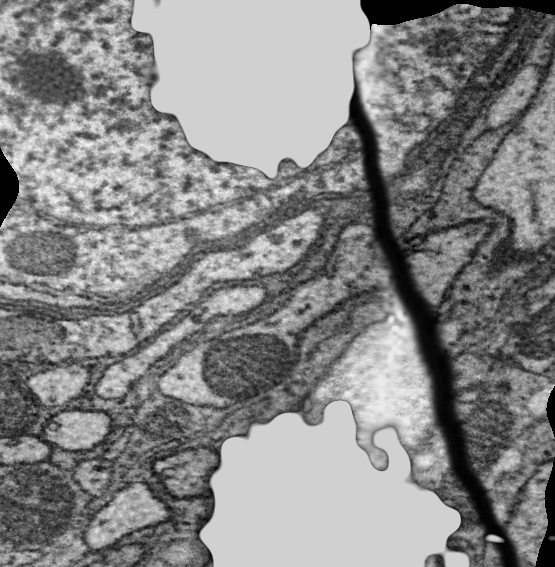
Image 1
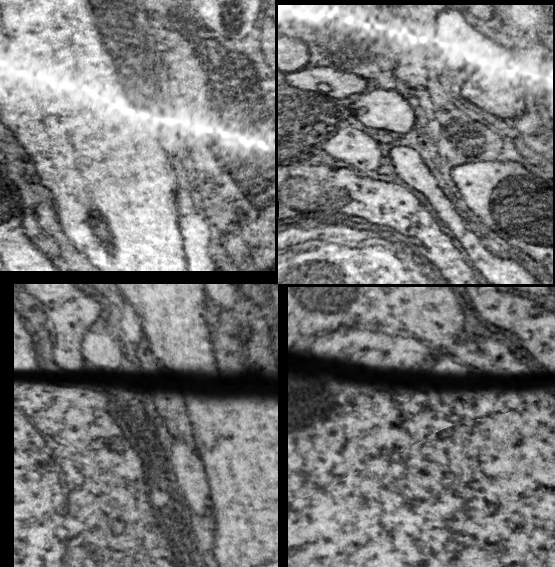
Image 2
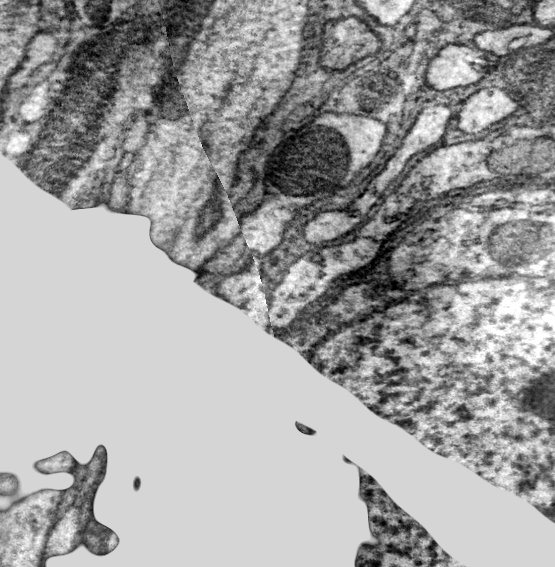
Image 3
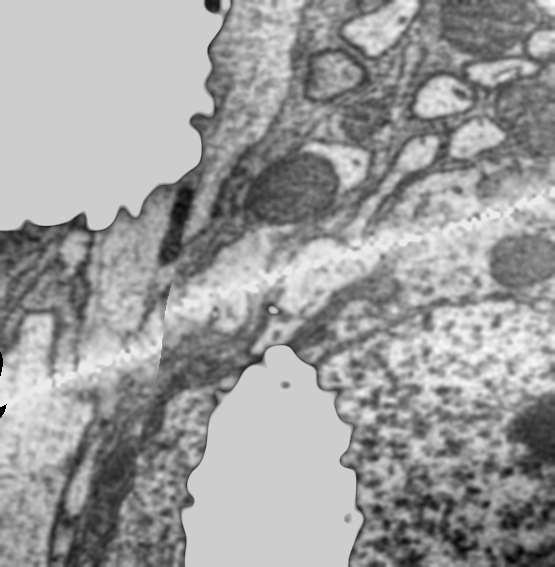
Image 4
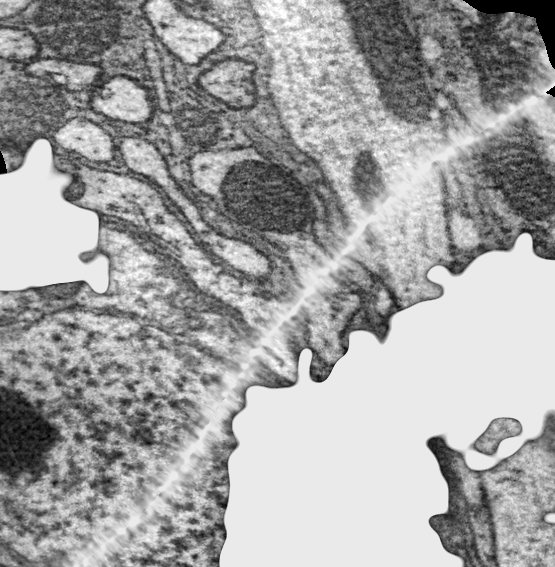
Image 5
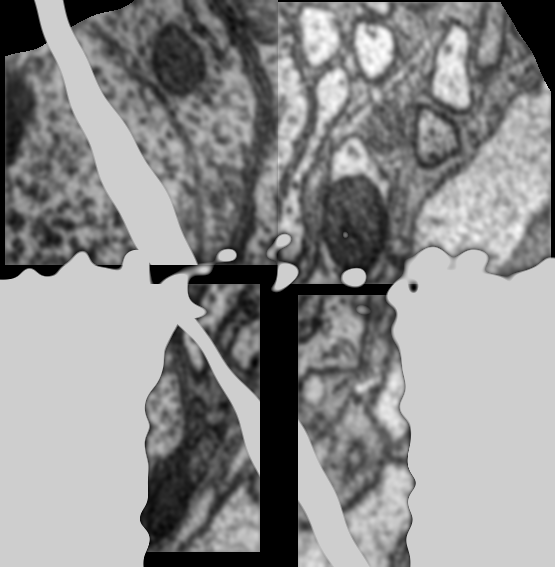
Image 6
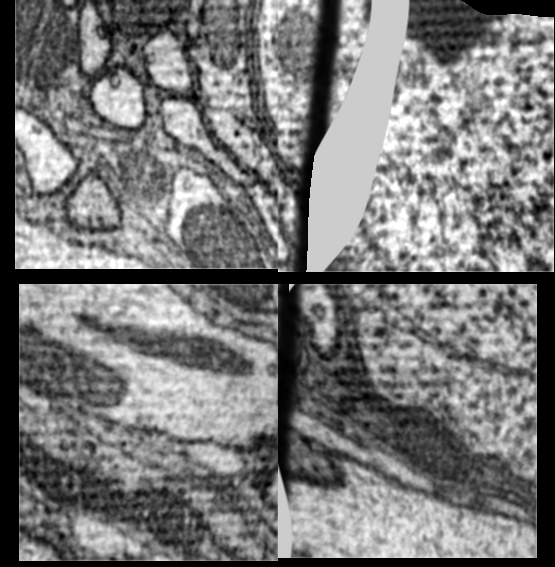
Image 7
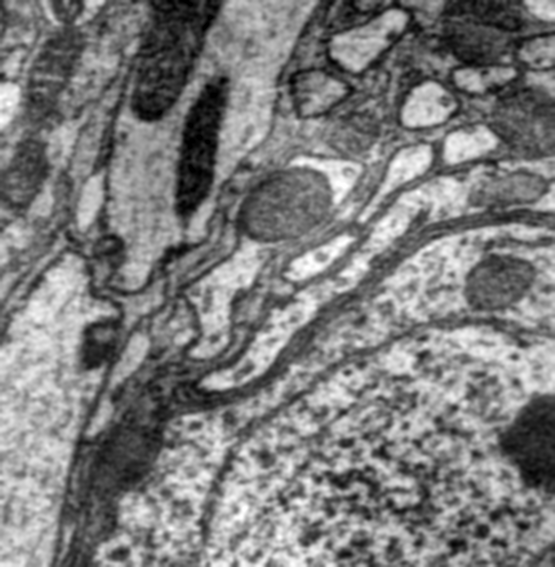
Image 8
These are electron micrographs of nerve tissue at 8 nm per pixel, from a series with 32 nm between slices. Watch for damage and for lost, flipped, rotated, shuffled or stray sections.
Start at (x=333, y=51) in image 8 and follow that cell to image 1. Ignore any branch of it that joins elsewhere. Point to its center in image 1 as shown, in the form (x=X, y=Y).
(x=131, y=509)

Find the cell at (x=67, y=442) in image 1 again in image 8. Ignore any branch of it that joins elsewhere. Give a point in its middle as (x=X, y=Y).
(x=428, y=104)

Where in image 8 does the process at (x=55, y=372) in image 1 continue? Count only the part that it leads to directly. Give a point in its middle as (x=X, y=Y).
(x=464, y=145)

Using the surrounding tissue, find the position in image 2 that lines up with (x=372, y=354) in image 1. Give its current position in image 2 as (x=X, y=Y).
(x=80, y=220)

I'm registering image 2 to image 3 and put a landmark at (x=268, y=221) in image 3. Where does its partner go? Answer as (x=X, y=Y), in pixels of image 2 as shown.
(x=23, y=255)

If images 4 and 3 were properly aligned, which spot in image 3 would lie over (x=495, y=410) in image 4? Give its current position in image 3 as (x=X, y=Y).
(x=499, y=381)

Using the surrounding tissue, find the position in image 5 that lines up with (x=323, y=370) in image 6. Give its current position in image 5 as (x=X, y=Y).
(x=348, y=325)

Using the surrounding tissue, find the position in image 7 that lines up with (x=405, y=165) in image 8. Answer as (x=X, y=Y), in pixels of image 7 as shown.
(x=184, y=130)

